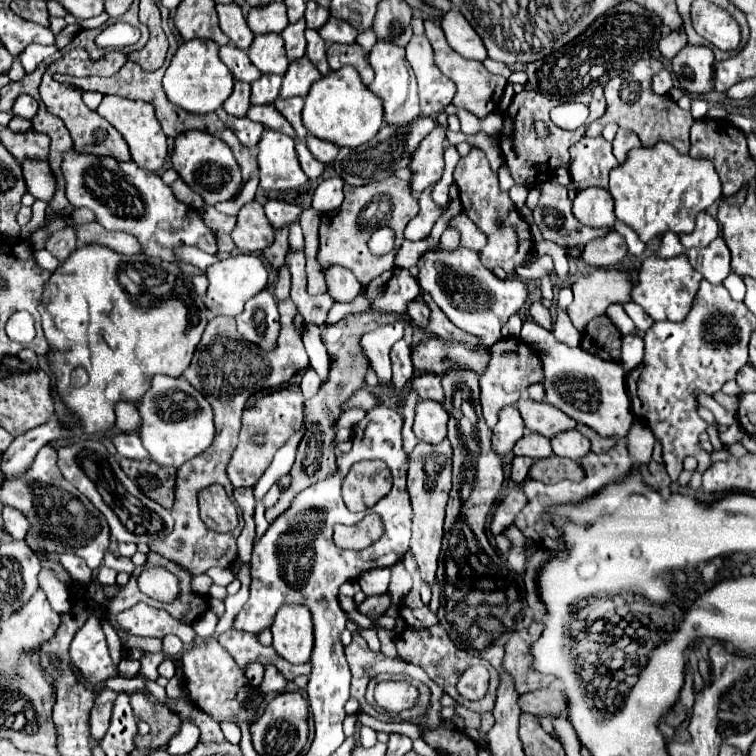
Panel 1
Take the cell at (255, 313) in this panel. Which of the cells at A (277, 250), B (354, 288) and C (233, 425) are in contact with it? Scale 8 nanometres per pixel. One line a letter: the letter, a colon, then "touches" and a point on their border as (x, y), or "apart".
A: apart
B: apart
C: touches (256, 343)

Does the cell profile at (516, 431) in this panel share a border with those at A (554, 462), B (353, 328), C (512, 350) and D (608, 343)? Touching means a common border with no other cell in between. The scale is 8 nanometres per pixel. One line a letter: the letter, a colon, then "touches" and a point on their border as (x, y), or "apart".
A: apart
B: apart
C: touches (499, 412)
D: apart

